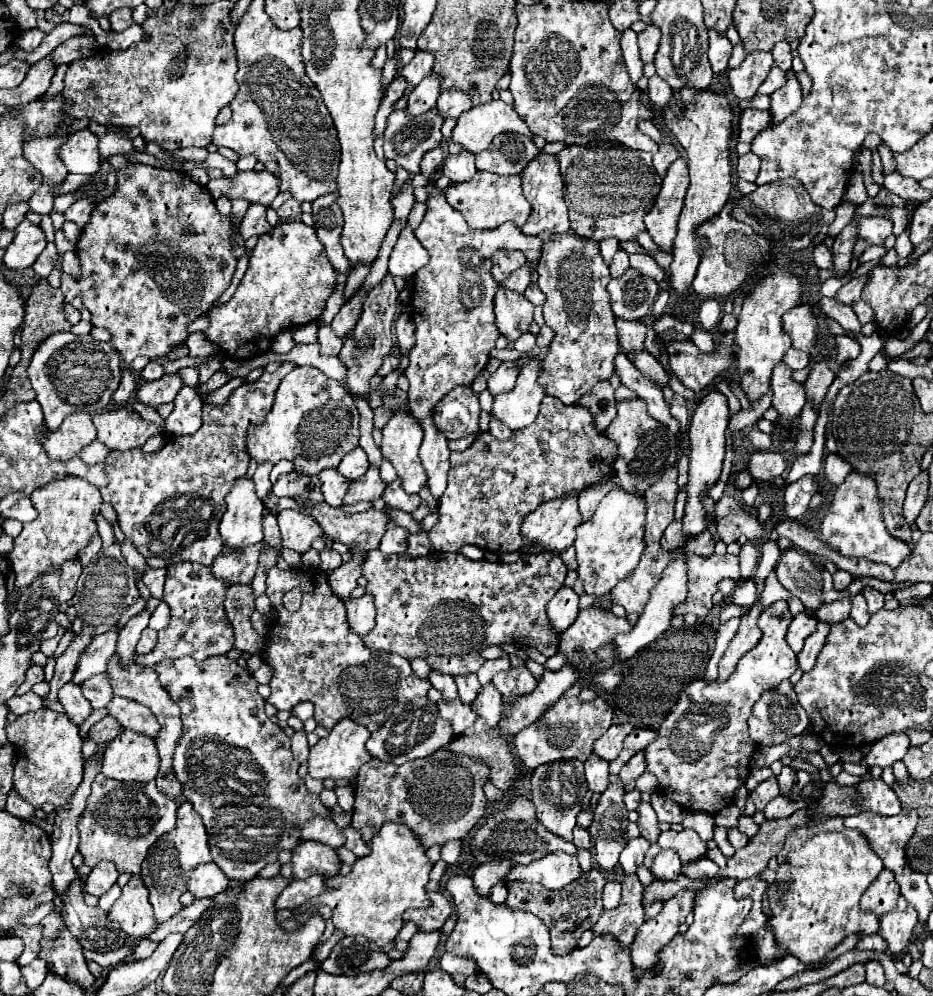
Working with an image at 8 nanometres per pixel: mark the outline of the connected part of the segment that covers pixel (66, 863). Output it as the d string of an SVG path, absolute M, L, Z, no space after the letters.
M96 752L92 758L88 758L84 762L84 780L80 782L80 786L76 788L76 794L72 794L72 806L68 806L68 810L56 810L56 818L54 818L54 832L50 836L50 842L52 842L52 860L50 860L50 872L52 872L52 878L54 878L54 890L56 890L56 896L54 896L54 910L60 918L64 918L64 904L62 904L62 896L66 894L66 890L70 888L72 880L76 880L76 868L72 866L72 856L76 854L78 850L78 830L76 830L76 822L80 818L80 814L84 812L86 808L86 798L90 794L90 784L92 780L96 778L96 774L100 772L100 752Z

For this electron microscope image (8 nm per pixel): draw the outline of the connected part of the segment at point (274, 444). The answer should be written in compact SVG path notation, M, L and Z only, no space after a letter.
M296 366L278 386L276 402L268 412L264 424L256 426L256 430L248 430L246 434L246 450L256 464L270 462L276 464L280 460L290 460L294 464L296 474L316 476L326 468L338 468L340 460L358 446L358 410L350 396L350 392L340 386L336 380L328 378L324 372L312 366Z

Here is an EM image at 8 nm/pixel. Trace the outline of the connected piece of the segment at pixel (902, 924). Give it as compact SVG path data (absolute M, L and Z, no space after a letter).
M900 896L898 908L892 914L884 914L884 918L880 918L880 936L888 942L890 954L896 956L906 950L916 924L916 910L912 910L904 896Z

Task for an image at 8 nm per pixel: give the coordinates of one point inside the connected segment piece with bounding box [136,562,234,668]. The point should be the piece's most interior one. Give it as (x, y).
(199, 628)

